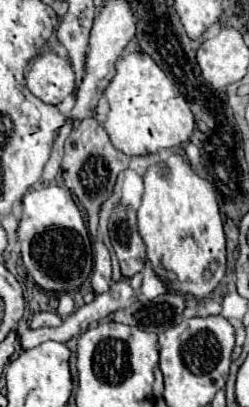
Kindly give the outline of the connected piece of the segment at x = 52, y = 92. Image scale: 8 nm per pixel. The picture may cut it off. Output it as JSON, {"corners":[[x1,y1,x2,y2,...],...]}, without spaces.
{"corners":[[47,50,29,62,27,70,27,88,45,104,59,104,75,88,75,74,71,64]]}

